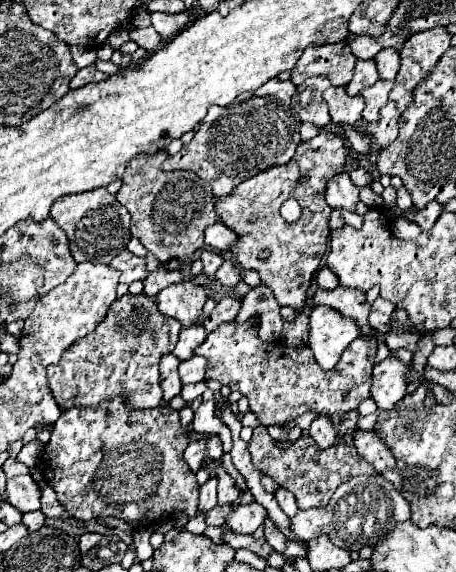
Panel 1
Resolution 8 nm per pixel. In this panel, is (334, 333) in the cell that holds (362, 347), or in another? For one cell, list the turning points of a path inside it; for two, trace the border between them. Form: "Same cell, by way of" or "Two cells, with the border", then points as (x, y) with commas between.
Two cells, with the border (308, 345), (313, 351), (316, 365), (329, 371), (338, 364), (345, 348), (360, 336)

